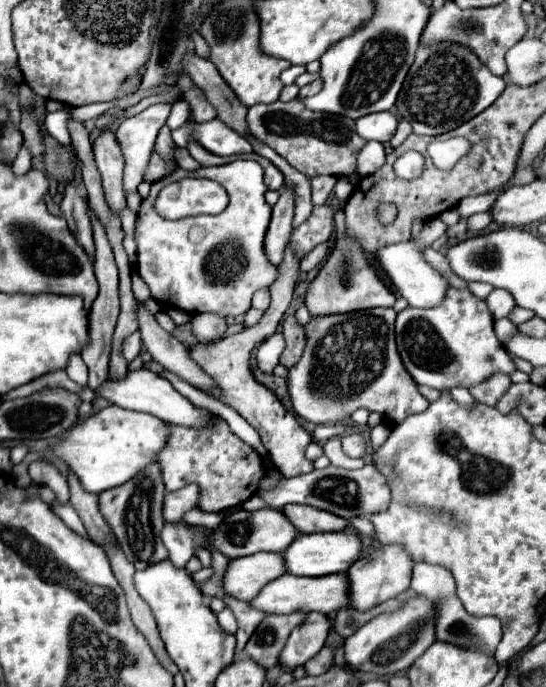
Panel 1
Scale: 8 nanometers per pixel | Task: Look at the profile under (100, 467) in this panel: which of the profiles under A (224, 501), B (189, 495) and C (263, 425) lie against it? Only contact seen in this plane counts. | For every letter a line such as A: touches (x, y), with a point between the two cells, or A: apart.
A: touches (166, 444)
B: apart
C: apart

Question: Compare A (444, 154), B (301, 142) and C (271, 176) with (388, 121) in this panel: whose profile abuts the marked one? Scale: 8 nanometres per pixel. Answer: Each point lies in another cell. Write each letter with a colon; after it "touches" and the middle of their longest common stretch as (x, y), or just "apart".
A: apart
B: touches (359, 133)
C: apart

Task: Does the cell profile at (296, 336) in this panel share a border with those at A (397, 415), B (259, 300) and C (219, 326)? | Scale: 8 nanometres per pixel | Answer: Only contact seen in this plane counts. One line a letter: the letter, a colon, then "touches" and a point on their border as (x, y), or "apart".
A: touches (302, 350)
B: apart
C: apart

